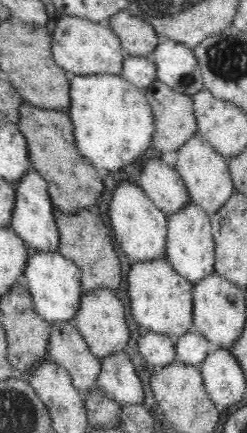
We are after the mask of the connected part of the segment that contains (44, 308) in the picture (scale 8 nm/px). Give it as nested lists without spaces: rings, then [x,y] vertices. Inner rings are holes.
[[[29,249],[28,256],[22,276],[37,314],[50,323],[72,322],[79,308],[79,299],[84,294],[80,281],[81,270],[57,251],[35,252]]]

